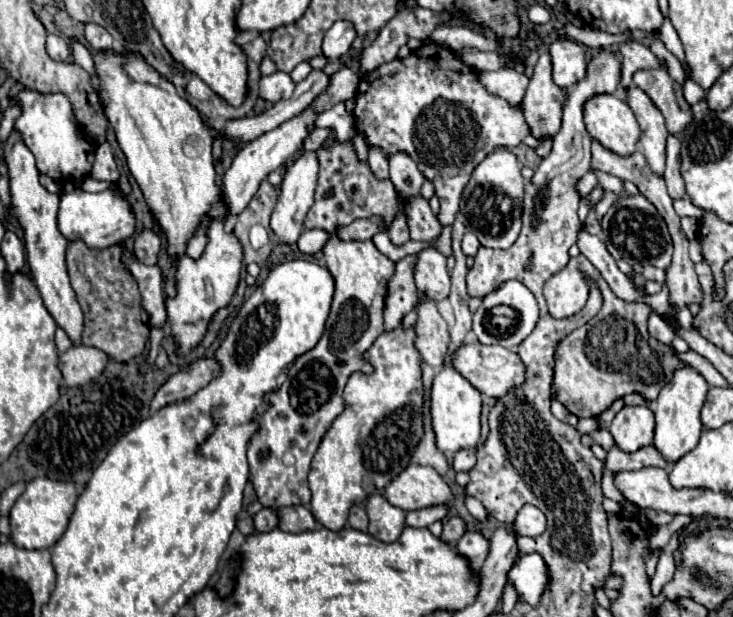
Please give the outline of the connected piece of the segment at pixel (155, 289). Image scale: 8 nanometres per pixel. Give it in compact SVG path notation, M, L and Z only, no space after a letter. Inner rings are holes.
M126 252L126 266L136 278L142 294L142 308L150 316L152 328L162 328L166 322L164 316L164 294L162 294L162 274L158 266L146 266L136 260L134 254Z

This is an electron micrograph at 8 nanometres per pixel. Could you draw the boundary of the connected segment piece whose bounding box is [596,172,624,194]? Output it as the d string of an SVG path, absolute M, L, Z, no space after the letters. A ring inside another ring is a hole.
M596 172L596 176L598 176L598 182L602 184L604 190L612 190L614 194L624 194L622 192L622 180L618 180L616 176L608 176L604 172Z

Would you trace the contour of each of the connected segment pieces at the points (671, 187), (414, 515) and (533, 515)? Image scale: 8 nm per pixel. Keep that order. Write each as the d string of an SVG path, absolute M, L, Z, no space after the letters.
M668 136L666 152L668 152L668 158L666 158L664 180L666 180L668 194L674 200L686 198L686 186L684 186L684 180L680 174L680 140L676 140L676 136Z
M430 506L422 510L412 510L406 512L406 524L412 528L428 528L432 522L442 520L448 514L446 506Z
M522 506L514 520L514 528L520 536L540 536L546 530L546 516L536 506Z

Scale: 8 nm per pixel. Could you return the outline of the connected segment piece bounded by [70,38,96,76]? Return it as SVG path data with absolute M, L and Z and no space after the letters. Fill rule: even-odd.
M72 38L72 42L70 42L70 54L74 56L74 58L72 58L72 62L80 64L88 74L96 76L96 72L94 72L94 62L92 62L92 54L88 52L88 48L86 48L80 40Z

